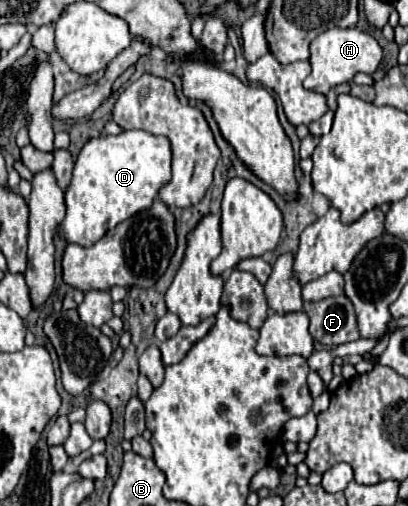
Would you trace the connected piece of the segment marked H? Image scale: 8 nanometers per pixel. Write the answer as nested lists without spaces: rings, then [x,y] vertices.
[[[334,27],[334,29],[328,29],[328,31],[320,33],[310,43],[312,73],[304,81],[304,89],[326,95],[334,85],[352,81],[352,77],[356,73],[360,73],[360,71],[372,75],[378,69],[380,61],[382,61],[382,47],[378,45],[378,41],[372,35],[368,35],[368,33],[364,33],[364,31],[356,29],[356,27],[348,27],[348,29]]]

